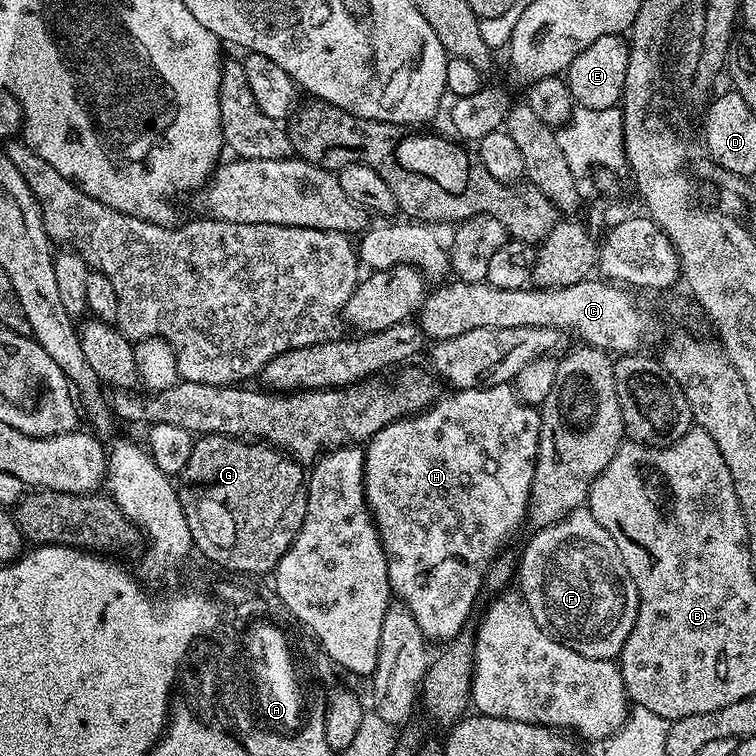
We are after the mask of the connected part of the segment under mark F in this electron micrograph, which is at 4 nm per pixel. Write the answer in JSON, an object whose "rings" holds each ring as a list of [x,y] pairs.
{"rings":[[[584,506],[575,508],[557,524],[548,524],[531,534],[533,536],[529,538],[520,560],[518,556],[518,584],[520,580],[519,591],[534,618],[557,640],[578,650],[578,654],[586,658],[615,661],[634,626],[640,599],[634,578],[630,578],[626,562],[622,562],[622,554],[618,554],[618,546],[614,546],[614,538],[610,538],[598,518],[594,518],[594,514]]]}

